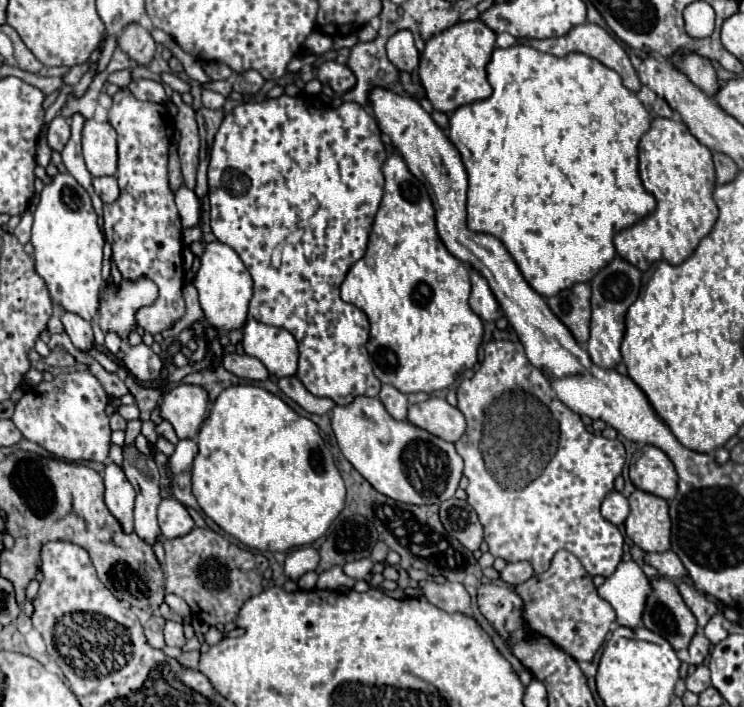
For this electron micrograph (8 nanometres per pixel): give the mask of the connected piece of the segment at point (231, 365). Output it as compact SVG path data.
M226 352L222 356L222 366L240 378L248 378L248 380L266 380L268 378L264 364L258 358L252 358L246 354L240 356L240 354L228 354Z

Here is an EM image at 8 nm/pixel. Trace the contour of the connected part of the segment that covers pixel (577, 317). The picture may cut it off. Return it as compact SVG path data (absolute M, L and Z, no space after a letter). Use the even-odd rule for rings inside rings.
M574 284L546 302L558 320L572 332L580 346L586 346L590 334L591 289L588 284Z

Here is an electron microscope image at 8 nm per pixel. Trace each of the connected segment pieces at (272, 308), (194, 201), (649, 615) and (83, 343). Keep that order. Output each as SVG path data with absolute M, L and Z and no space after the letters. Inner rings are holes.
M284 94L284 96L274 98L274 100L246 102L246 104L236 106L230 114L226 114L224 122L220 124L220 128L214 136L212 152L210 152L210 164L208 164L210 226L212 226L212 232L214 232L216 240L222 242L222 244L228 244L240 256L240 260L244 262L244 266L248 268L248 272L254 280L254 296L250 300L250 314L262 324L286 328L296 338L298 348L300 348L300 362L298 362L298 372L296 372L298 380L314 396L330 398L340 406L350 404L350 400L354 400L356 396L378 396L380 386L382 386L380 380L372 372L370 356L368 356L368 350L366 350L368 318L360 308L356 308L352 304L346 304L340 298L340 284L342 284L346 272L350 270L350 266L354 262L358 262L366 252L372 222L374 222L374 216L376 216L380 200L382 200L382 186L384 186L382 164L384 164L384 160L386 160L386 148L384 148L384 142L380 138L380 128L366 108L362 108L356 102L344 102L342 106L334 108L334 106L322 104L316 96L310 96L310 94L300 94L300 96L294 96L294 98ZM294 232L302 232L298 242L290 242L290 236ZM276 248L280 248L280 262L278 264L272 262L272 254L274 254Z
M180 186L176 192L176 206L178 206L180 220L182 220L184 228L198 226L198 222L200 222L200 200L192 190L188 190L186 186Z
M656 576L650 580L650 584L652 592L642 618L644 626L668 640L676 652L688 648L692 636L698 630L694 614L684 604L672 580Z
M60 310L58 312L62 324L64 324L64 330L66 334L70 336L72 344L80 350L88 350L94 346L94 334L92 334L92 326L88 320L80 318L78 314L72 314L72 312L66 312L66 310Z

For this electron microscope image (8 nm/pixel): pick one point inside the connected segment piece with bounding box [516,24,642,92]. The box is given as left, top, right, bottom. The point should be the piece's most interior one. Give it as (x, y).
(590, 39)

